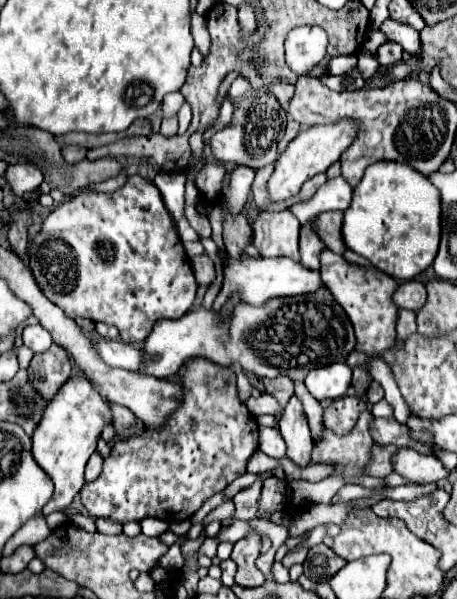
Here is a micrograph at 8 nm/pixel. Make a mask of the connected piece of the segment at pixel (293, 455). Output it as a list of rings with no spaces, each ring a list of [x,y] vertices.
[[[296,396],[290,398],[284,416],[280,418],[280,434],[288,446],[286,456],[298,464],[300,468],[310,464],[310,456],[314,441],[310,438],[310,428],[306,422],[306,414],[302,410],[302,404]]]

